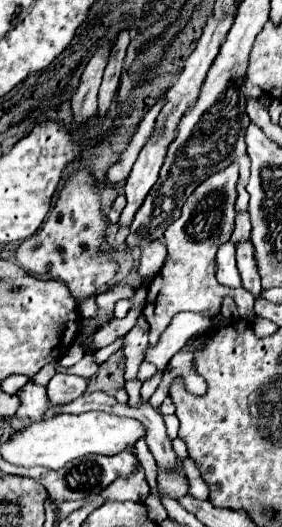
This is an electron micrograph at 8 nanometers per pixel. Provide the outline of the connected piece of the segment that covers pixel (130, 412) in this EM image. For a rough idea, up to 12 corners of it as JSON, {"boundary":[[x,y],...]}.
{"boundary":[[149,405],[103,407],[107,413],[139,419],[159,469],[179,469],[163,417]]}

